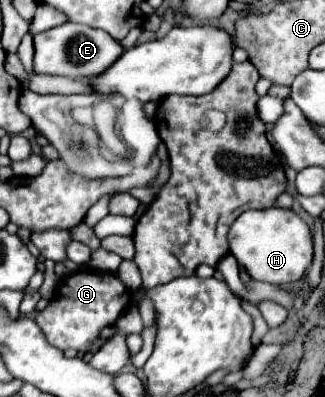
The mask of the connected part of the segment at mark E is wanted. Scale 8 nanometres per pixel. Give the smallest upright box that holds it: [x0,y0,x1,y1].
[34,23,124,79]

